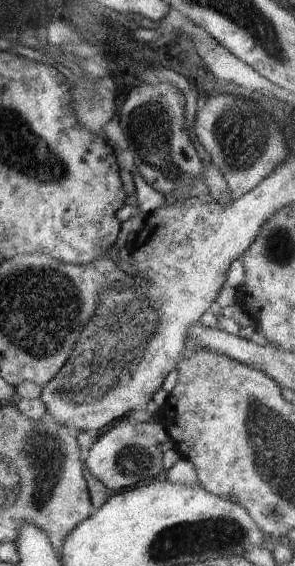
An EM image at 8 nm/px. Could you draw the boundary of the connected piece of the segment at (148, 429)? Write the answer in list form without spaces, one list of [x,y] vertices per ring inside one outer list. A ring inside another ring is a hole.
[[[121,420],[118,421],[118,425],[110,427],[106,433],[97,437],[83,465],[86,465],[86,469],[92,473],[94,479],[104,483],[106,487],[116,491],[126,490],[132,485],[142,485],[163,478],[166,470],[162,467],[163,452],[159,445],[167,441],[169,435],[161,421],[151,424],[131,424],[127,420]]]

